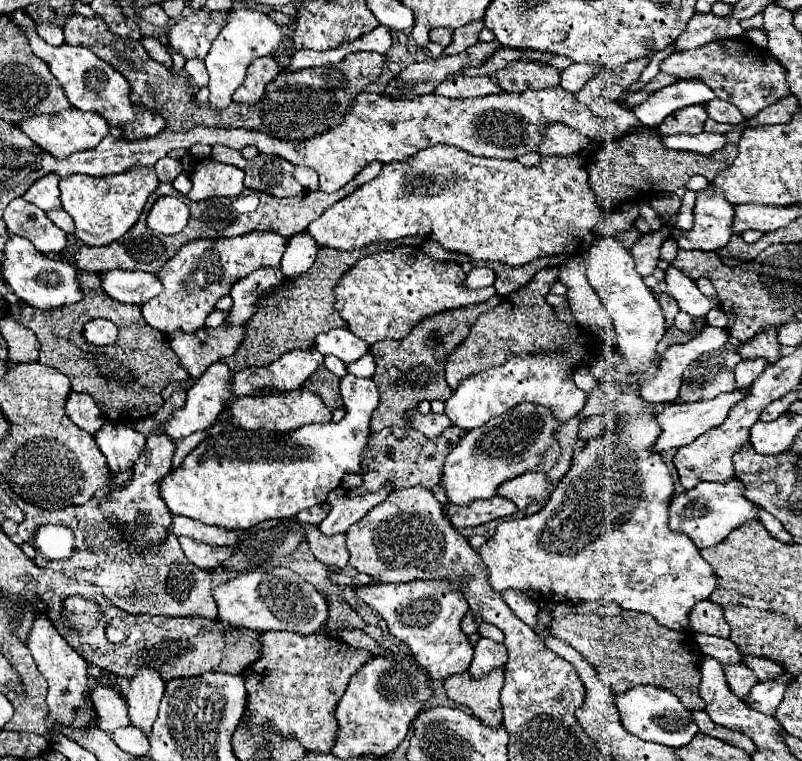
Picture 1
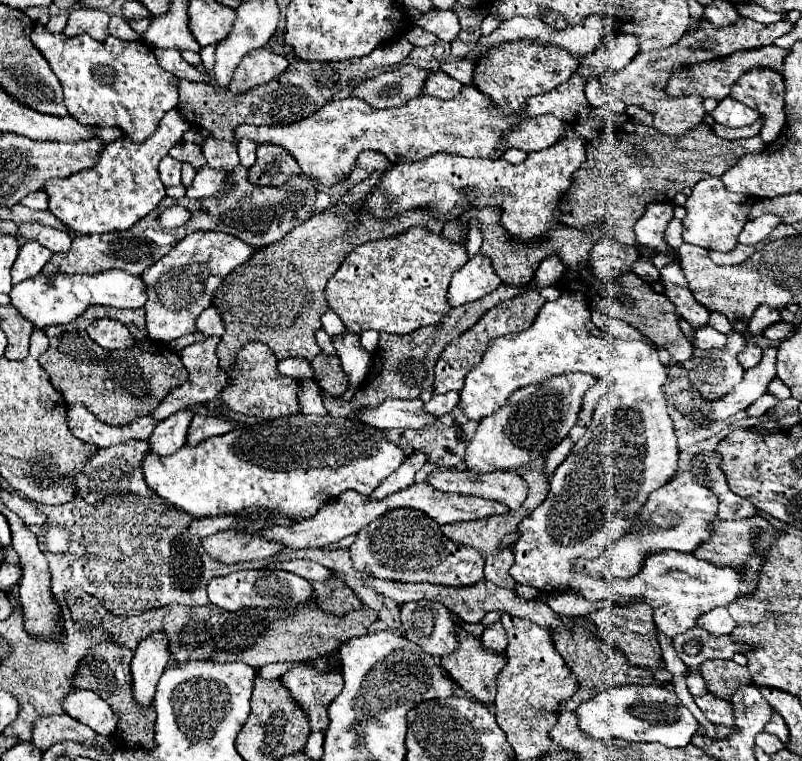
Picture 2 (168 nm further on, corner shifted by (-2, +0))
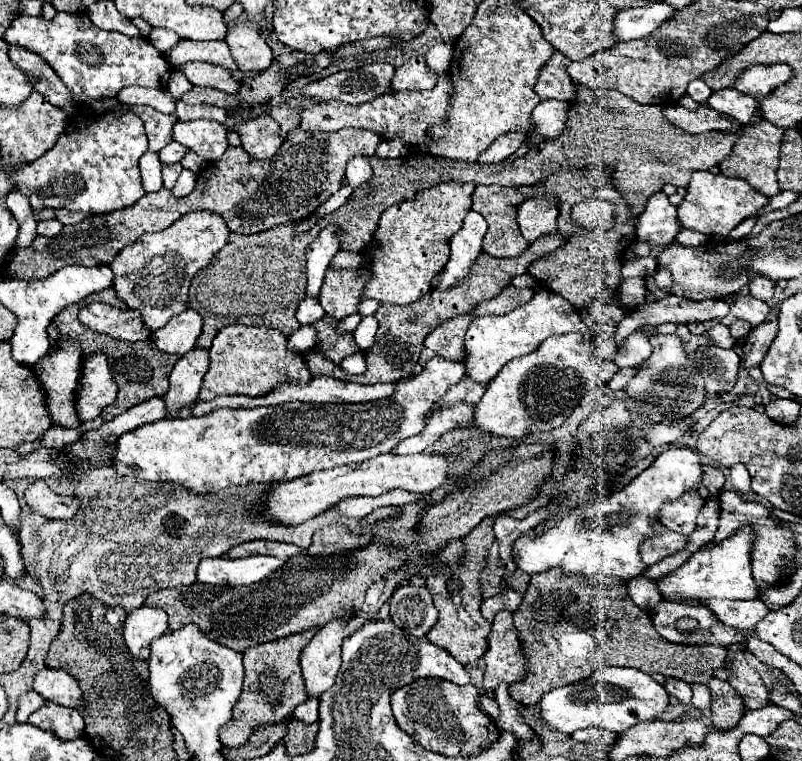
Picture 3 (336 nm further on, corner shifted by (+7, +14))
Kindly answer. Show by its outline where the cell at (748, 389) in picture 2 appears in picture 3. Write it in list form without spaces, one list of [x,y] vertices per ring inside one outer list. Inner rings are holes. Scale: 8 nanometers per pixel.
[[[764,321],[764,323],[752,327],[746,337],[746,343],[742,347],[742,353],[744,353],[742,367],[744,369],[758,367],[774,337],[776,337],[776,321]]]

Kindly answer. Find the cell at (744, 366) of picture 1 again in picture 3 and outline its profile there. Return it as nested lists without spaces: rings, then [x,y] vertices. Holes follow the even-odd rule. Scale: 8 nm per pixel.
[[[736,319],[728,329],[730,329],[730,335],[732,335],[734,339],[742,339],[742,337],[748,335],[748,331],[750,331],[752,327],[750,327],[750,323],[746,323],[746,321],[742,321],[742,319]]]

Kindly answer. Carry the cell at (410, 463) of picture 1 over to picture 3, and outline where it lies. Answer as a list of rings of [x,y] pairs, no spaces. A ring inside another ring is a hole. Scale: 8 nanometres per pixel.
[[[468,375],[456,383],[454,387],[448,389],[448,393],[438,401],[438,407],[450,407],[458,401],[464,401],[464,403],[470,403],[470,405],[476,405],[482,395],[486,391],[486,385],[476,385],[476,381],[472,381]]]

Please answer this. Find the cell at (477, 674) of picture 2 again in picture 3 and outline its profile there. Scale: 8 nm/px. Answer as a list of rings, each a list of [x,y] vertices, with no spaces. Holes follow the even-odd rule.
[[[486,517],[472,533],[464,537],[464,555],[458,565],[444,565],[440,563],[428,577],[426,587],[432,593],[432,601],[438,609],[438,621],[428,631],[428,641],[446,649],[458,663],[462,665],[476,665],[478,657],[484,655],[488,649],[488,633],[490,623],[482,617],[480,605],[482,605],[482,593],[480,593],[480,571],[486,565],[488,549],[494,543],[494,531],[492,531],[494,517]]]

